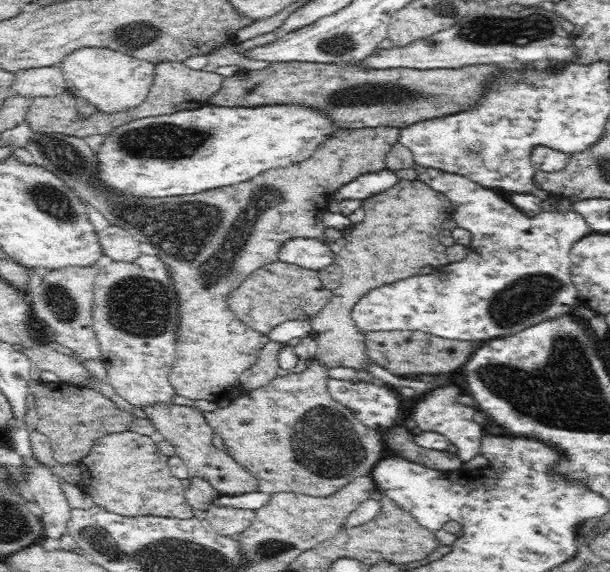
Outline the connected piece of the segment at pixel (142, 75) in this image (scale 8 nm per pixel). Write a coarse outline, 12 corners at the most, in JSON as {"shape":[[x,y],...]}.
{"shape":[[108,49],[70,53],[57,66],[66,93],[103,116],[132,112],[156,64]]}

